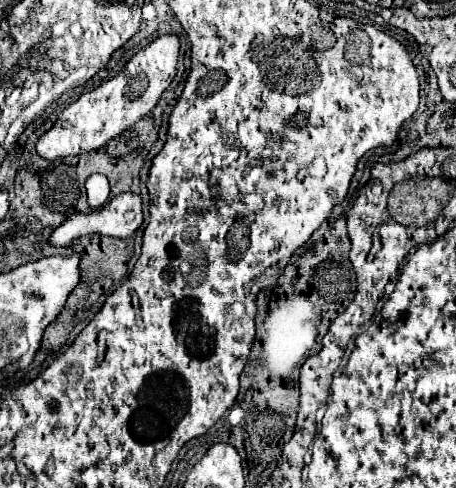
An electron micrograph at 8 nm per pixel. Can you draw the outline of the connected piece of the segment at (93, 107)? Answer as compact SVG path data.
M160 36L150 46L138 50L116 78L104 82L92 92L82 94L60 114L56 124L36 142L38 154L46 160L86 154L106 146L124 130L132 128L142 116L154 110L162 92L174 80L178 50L180 42L176 36Z

